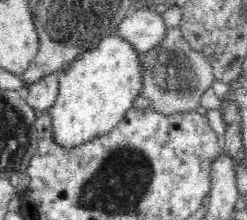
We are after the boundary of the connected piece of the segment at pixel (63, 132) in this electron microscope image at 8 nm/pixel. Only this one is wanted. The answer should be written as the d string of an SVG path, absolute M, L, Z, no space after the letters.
M117 35L102 38L93 48L84 50L61 70L58 78L58 93L54 103L48 108L52 139L61 149L73 149L93 143L104 134L111 132L127 109L132 106L141 90L140 60L138 51Z

